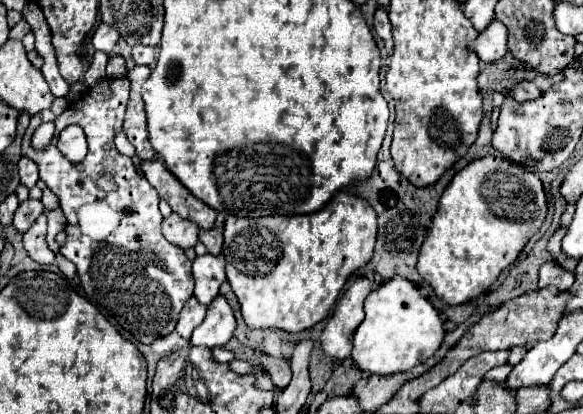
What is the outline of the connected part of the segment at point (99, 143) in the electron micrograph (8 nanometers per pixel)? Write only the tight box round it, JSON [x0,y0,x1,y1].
[23,78,193,342]

